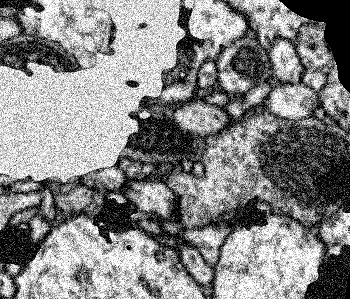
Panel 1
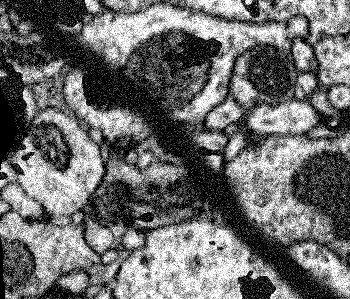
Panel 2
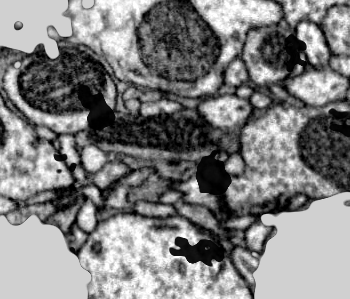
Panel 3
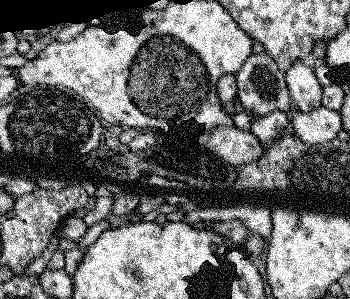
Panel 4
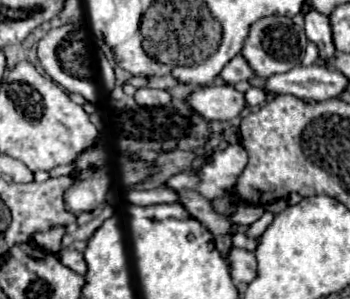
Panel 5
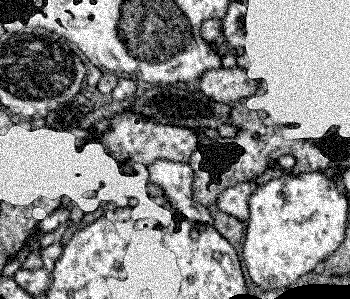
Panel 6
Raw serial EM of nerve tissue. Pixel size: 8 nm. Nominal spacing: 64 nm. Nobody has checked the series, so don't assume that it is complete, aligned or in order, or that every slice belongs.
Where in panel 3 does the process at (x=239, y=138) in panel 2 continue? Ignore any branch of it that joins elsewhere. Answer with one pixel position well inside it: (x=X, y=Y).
(x=259, y=102)

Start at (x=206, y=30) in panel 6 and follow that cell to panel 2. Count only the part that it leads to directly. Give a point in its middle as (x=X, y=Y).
(x=220, y=118)

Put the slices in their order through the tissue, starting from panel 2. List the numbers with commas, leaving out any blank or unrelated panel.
2, 5, 3, 1, 4, 6

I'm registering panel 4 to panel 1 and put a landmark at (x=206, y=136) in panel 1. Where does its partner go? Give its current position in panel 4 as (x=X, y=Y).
(x=231, y=163)

